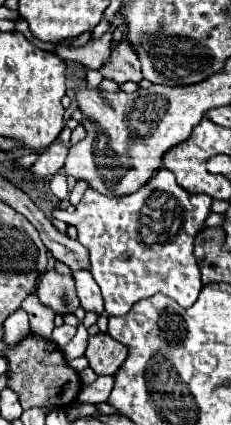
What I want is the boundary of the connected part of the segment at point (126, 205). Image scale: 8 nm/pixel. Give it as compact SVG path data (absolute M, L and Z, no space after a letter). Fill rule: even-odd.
M161 169L143 189L133 195L111 199L95 193L93 189L87 189L81 203L75 207L75 213L54 210L52 214L58 220L75 225L81 245L89 249L91 275L101 287L107 315L127 315L137 301L147 299L155 293L163 293L183 307L191 307L195 303L203 285L199 279L199 267L195 265L193 257L193 241L211 213L211 201L211 197L187 193L183 187L177 185L171 171Z

